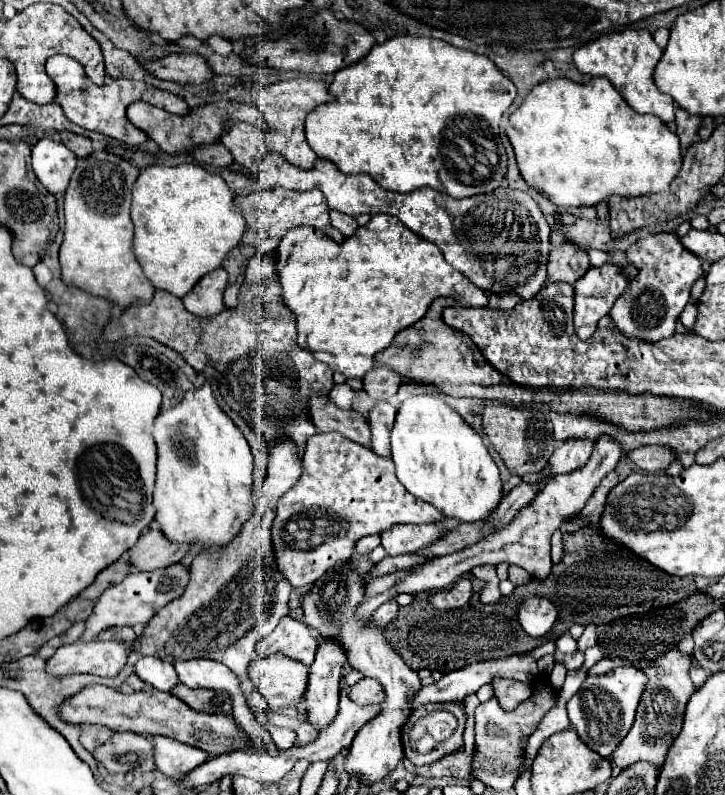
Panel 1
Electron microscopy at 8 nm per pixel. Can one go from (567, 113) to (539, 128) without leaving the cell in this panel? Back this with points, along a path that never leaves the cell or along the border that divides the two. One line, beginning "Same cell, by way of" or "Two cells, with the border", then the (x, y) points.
Same cell, by way of (557, 122)

